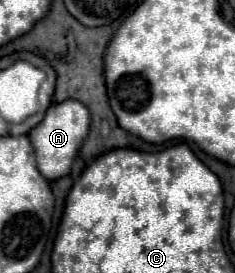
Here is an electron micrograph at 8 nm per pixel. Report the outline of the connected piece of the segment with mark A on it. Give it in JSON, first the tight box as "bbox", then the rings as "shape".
{"bbox":[29,99,89,181],"shape":[[[67,99],[63,103],[53,103],[47,109],[43,121],[29,131],[29,139],[35,149],[39,173],[49,181],[65,177],[69,173],[71,163],[73,163],[83,139],[87,137],[87,133],[89,133],[89,111],[81,101]]]}

